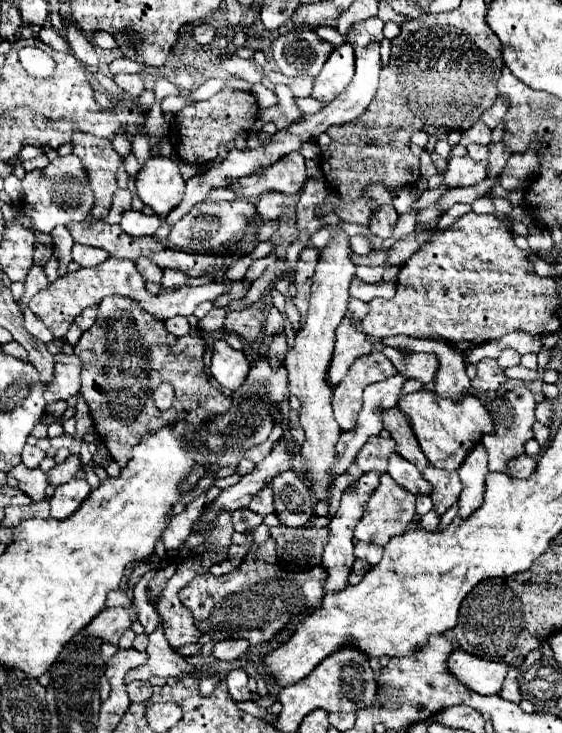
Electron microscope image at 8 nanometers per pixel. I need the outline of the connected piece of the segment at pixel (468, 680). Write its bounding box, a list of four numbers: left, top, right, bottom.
[447,649,509,695]

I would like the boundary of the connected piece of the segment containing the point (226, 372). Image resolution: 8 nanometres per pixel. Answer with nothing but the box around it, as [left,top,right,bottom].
[211,341,249,391]

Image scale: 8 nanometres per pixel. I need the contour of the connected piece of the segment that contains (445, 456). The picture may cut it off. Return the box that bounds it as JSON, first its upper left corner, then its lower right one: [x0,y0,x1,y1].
[397,391,493,471]

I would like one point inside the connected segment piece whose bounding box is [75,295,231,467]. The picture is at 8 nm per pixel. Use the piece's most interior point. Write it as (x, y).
(128, 353)

